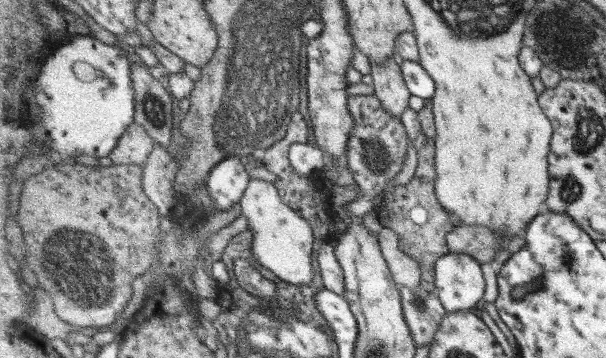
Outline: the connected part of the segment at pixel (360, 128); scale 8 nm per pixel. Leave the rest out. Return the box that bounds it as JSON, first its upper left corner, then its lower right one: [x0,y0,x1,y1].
[337,95,409,224]

